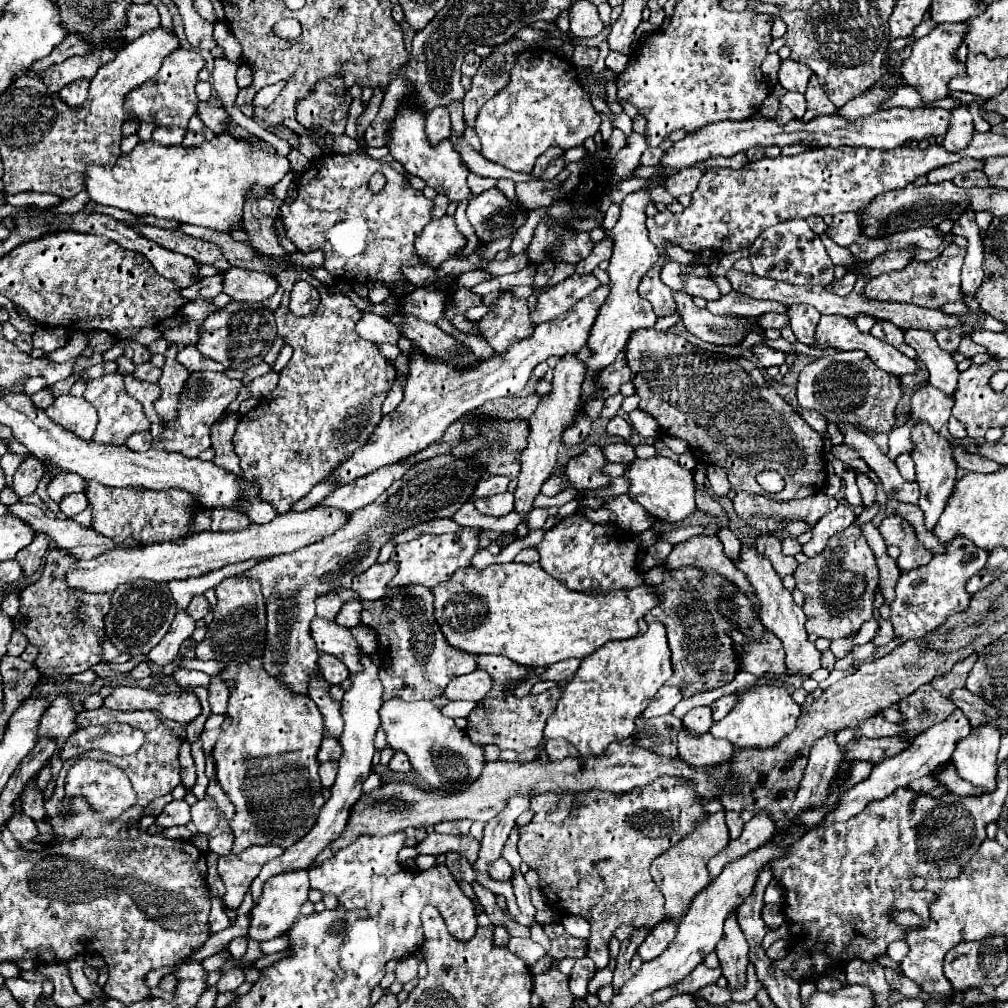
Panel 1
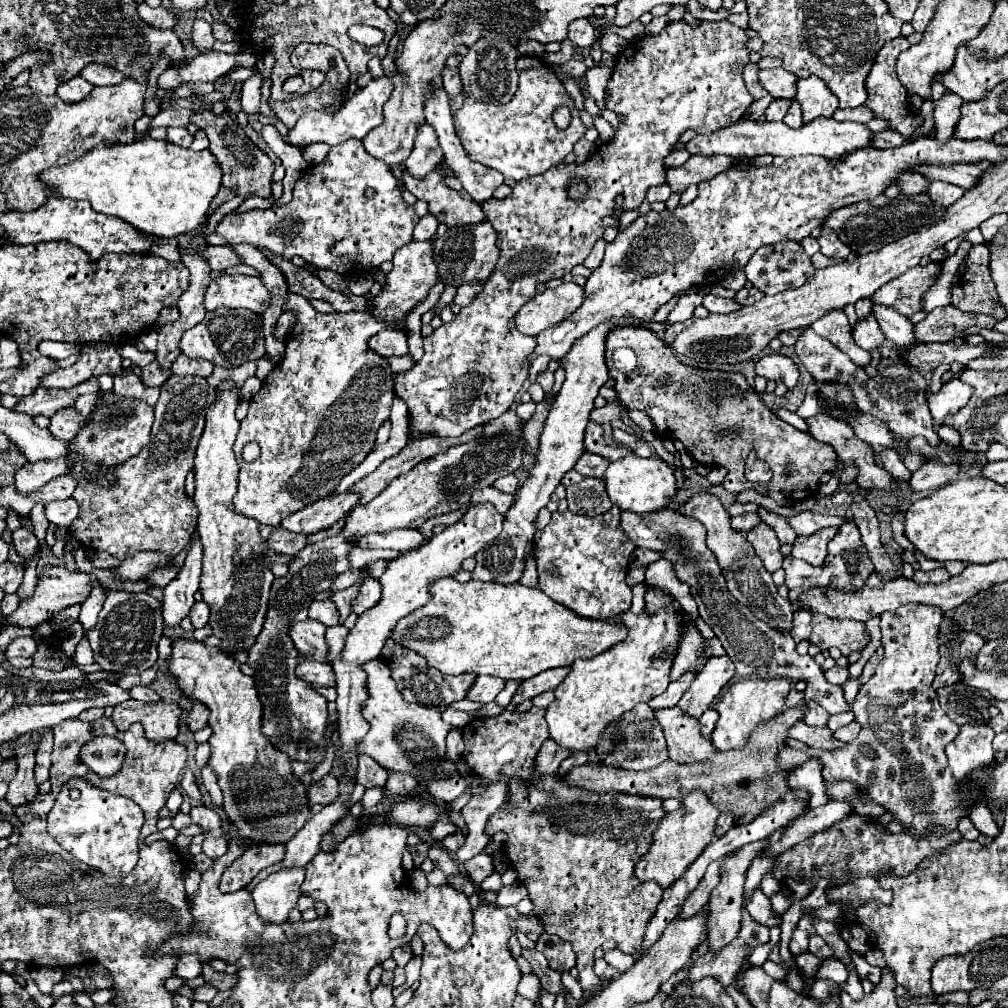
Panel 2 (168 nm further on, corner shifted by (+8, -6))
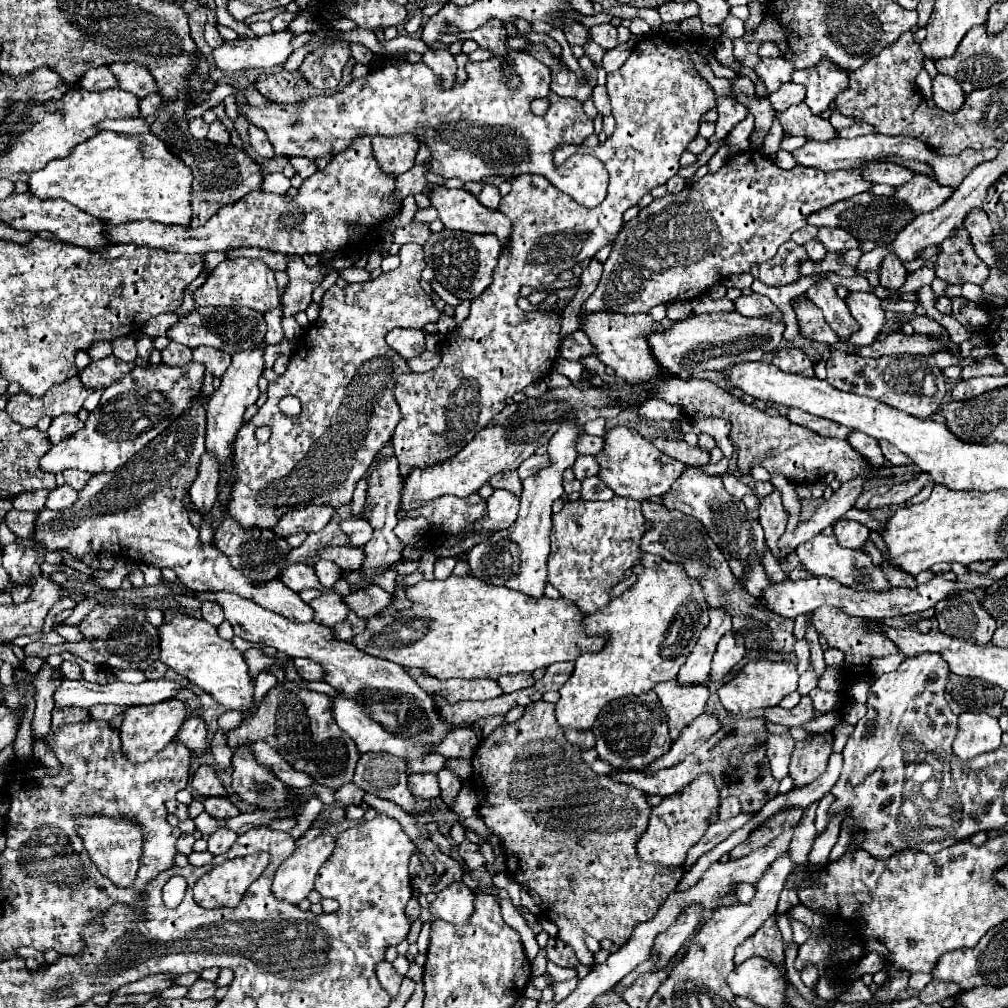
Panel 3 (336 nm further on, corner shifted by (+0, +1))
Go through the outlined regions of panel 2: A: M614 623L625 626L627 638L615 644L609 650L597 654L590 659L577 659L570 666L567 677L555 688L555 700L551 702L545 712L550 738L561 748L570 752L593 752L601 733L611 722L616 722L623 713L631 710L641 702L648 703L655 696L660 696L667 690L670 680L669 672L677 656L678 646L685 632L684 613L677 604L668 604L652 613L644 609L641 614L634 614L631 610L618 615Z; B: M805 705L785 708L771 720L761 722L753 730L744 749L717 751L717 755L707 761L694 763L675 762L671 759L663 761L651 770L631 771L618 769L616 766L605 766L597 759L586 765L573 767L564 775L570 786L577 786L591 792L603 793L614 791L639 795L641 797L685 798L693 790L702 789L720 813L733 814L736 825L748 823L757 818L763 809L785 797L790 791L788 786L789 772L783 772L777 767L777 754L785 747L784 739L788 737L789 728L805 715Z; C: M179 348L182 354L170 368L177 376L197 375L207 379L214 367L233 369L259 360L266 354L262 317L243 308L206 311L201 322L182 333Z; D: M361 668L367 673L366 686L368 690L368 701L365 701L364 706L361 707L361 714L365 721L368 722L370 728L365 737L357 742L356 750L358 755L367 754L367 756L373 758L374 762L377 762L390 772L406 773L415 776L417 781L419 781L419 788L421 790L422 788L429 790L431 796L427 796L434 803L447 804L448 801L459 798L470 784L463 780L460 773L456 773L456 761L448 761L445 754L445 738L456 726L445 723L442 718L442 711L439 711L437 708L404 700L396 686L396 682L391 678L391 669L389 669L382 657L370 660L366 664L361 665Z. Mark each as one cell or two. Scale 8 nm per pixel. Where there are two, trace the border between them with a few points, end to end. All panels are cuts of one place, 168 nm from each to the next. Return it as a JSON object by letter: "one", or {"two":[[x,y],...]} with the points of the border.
{"A":"one","B":"one","C":{"two":[[182,354],[184,353],[188,357],[203,357],[208,359],[214,366]]},"D":"one"}

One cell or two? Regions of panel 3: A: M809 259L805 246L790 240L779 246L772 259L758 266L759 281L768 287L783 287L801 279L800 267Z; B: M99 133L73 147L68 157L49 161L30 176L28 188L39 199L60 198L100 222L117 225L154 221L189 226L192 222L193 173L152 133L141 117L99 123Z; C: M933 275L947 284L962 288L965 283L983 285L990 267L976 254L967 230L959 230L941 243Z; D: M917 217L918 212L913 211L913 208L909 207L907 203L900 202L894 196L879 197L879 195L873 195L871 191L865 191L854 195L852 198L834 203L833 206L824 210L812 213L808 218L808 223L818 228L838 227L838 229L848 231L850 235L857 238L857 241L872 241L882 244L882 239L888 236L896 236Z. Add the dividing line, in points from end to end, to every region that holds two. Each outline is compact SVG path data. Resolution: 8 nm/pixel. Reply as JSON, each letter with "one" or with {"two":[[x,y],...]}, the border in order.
{"A":"one","B":{"two":[[99,130],[107,129],[130,134],[149,130]]},"C":"one","D":"one"}

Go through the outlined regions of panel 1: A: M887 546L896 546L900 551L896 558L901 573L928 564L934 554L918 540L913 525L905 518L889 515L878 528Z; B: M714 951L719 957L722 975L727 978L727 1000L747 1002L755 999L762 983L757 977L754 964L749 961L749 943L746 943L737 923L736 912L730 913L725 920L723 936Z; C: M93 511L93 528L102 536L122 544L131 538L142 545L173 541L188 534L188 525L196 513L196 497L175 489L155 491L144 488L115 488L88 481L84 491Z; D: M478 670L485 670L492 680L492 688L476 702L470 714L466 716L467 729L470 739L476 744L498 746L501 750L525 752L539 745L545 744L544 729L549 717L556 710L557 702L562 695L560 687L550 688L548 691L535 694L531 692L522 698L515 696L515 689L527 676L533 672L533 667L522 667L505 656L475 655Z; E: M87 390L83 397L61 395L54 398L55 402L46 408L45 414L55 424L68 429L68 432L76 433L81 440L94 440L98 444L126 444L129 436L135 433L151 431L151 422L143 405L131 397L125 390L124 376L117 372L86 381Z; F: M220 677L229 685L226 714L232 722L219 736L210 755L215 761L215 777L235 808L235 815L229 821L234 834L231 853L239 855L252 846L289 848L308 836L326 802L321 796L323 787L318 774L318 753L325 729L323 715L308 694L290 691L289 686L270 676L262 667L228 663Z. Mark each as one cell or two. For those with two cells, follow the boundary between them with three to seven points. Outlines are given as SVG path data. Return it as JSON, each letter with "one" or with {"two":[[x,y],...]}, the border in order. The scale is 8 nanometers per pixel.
{"A":"one","B":{"two":[[749,962],[745,971],[746,983],[744,986],[734,989],[727,988]]},"C":"one","D":"one","E":{"two":[[82,398],[95,409],[97,414],[97,422],[91,436],[92,438]]},"F":"one"}

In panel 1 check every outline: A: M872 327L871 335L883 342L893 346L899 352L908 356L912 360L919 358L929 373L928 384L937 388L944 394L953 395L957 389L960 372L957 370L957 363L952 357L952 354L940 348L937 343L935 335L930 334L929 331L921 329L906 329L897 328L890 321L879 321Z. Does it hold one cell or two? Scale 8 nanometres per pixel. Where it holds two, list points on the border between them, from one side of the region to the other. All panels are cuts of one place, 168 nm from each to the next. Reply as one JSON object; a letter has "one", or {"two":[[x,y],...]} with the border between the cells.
{"A":{"two":[[904,330],[903,339],[916,352],[918,357]]}}

